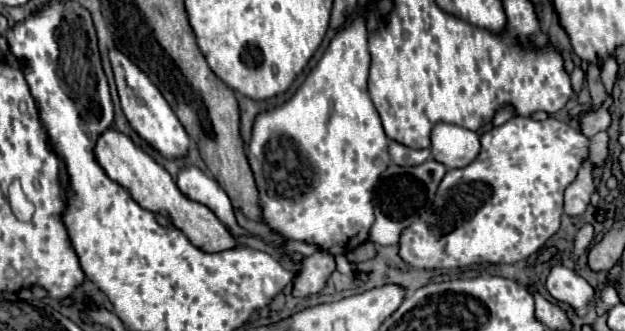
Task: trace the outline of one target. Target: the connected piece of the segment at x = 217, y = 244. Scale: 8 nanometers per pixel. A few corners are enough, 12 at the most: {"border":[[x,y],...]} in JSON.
{"border":[[117,129],[95,147],[105,173],[205,253],[239,245]]}

